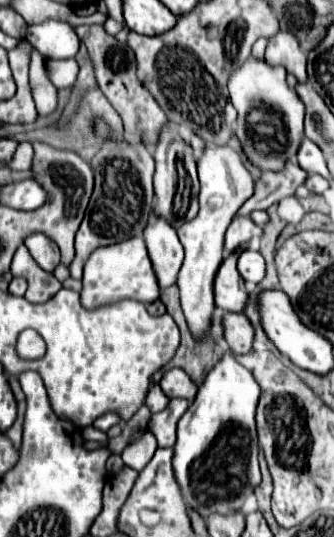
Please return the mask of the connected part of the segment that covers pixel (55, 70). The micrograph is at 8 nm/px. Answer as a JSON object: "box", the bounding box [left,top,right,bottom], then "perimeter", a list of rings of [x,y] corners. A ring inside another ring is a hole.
{"box":[47,59,79,89],"perimeter":[[[51,59],[47,67],[49,67],[49,79],[57,89],[69,89],[75,85],[79,73],[75,59],[63,59],[63,61]]]}

